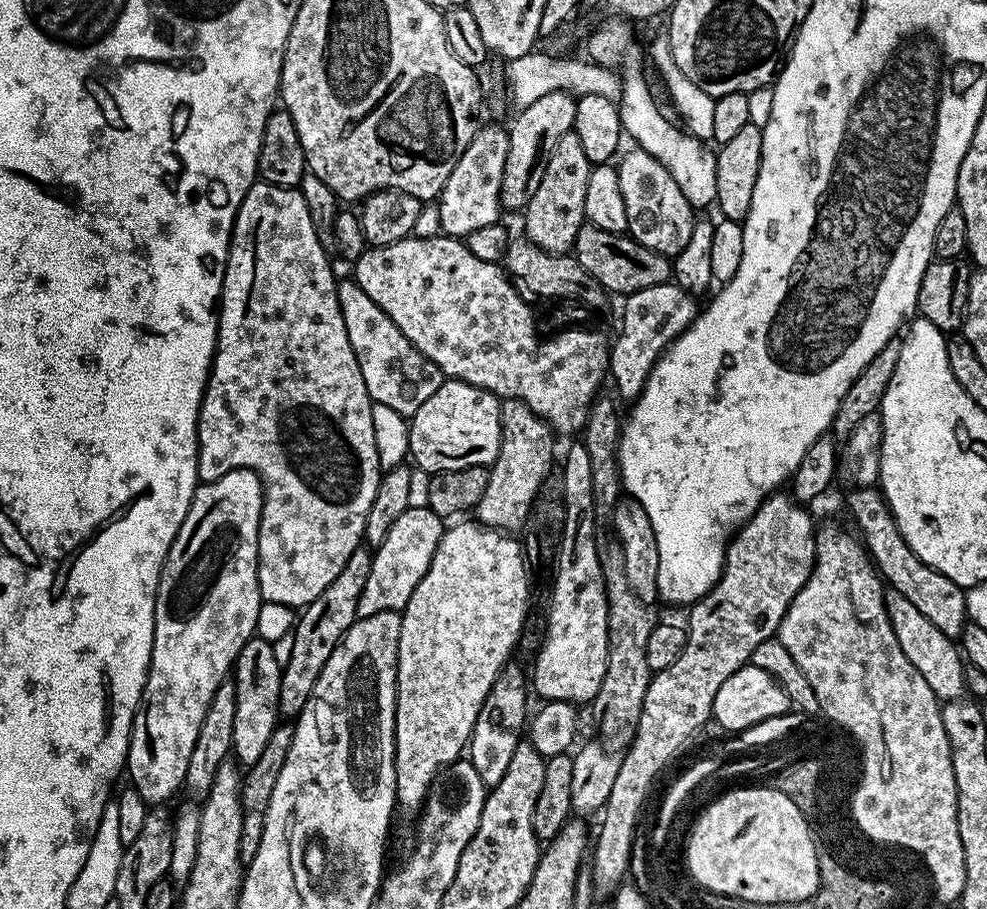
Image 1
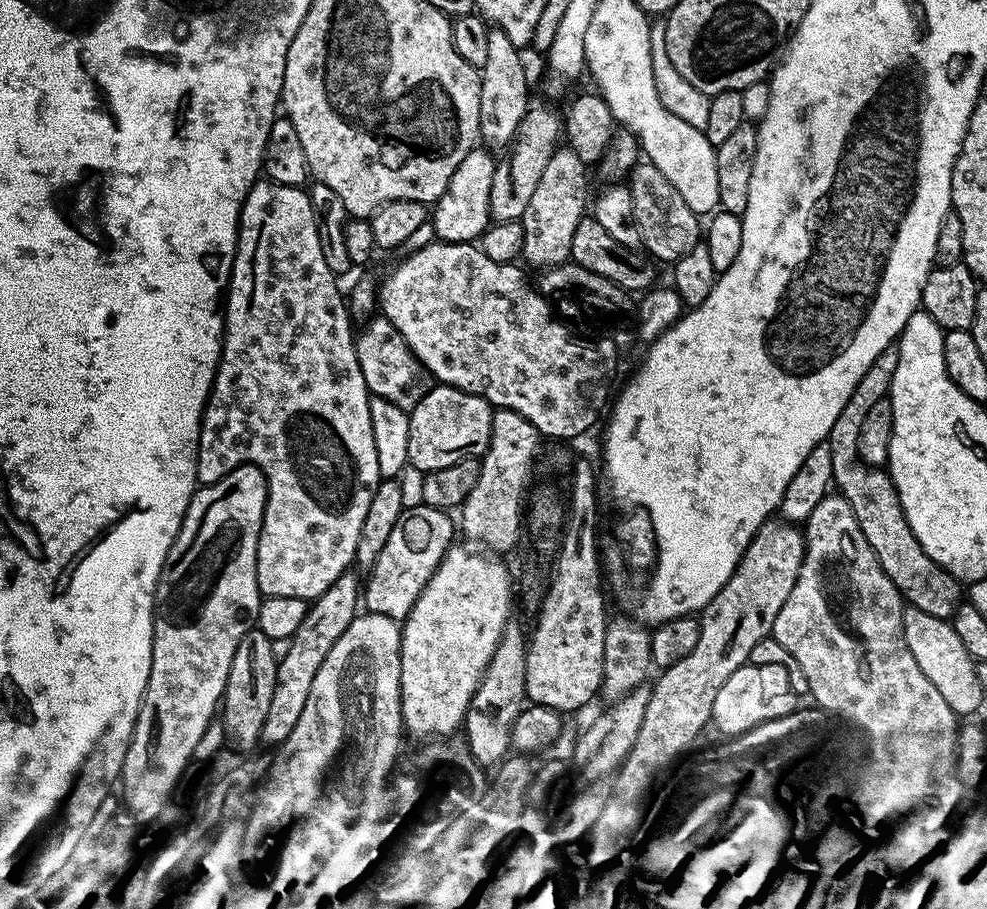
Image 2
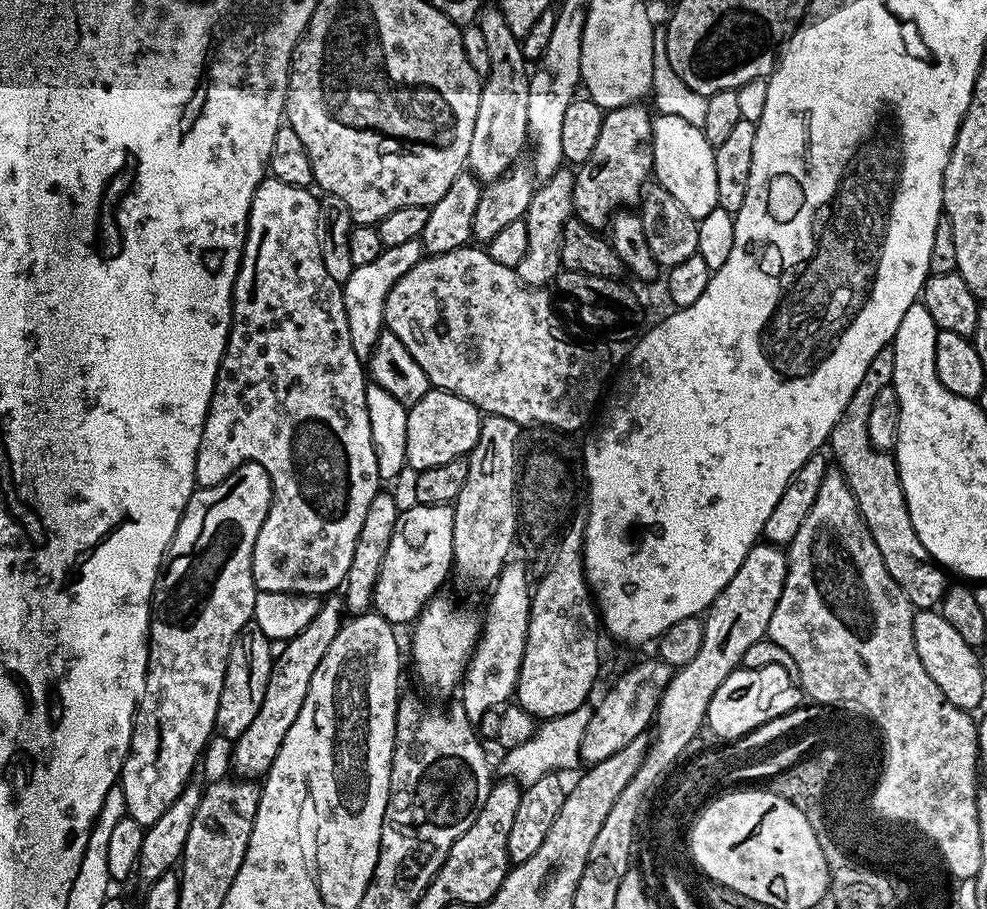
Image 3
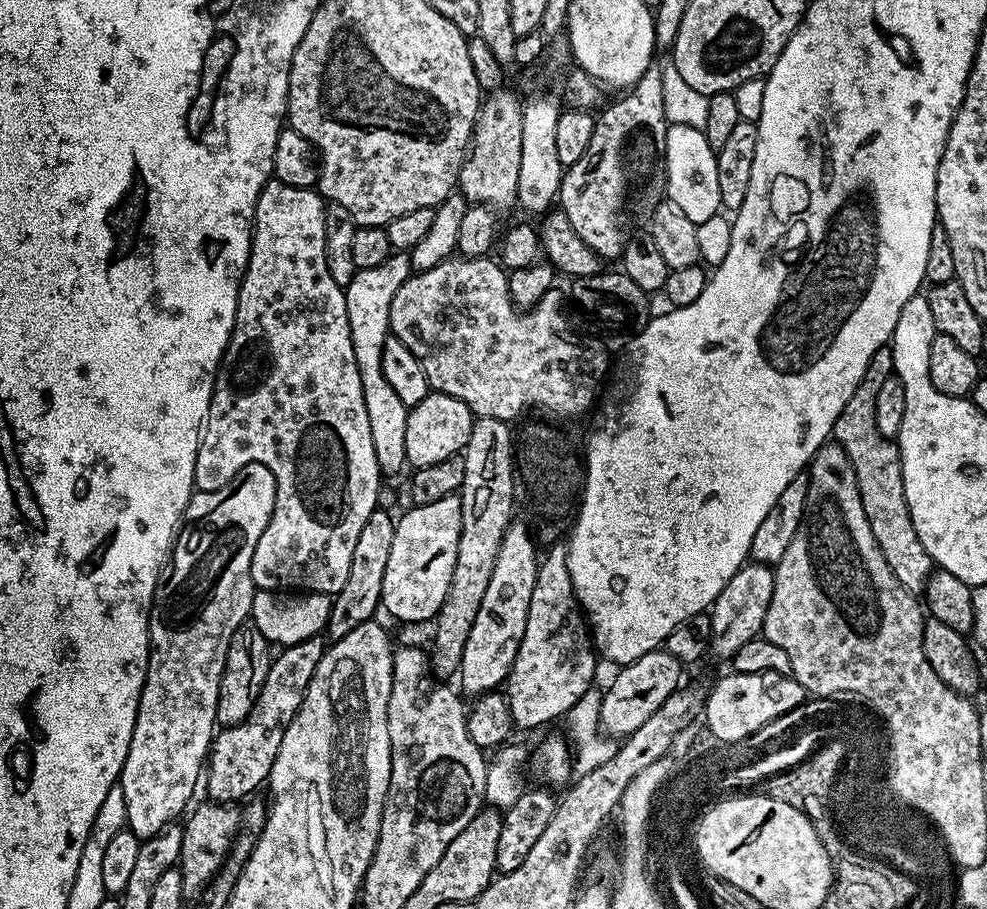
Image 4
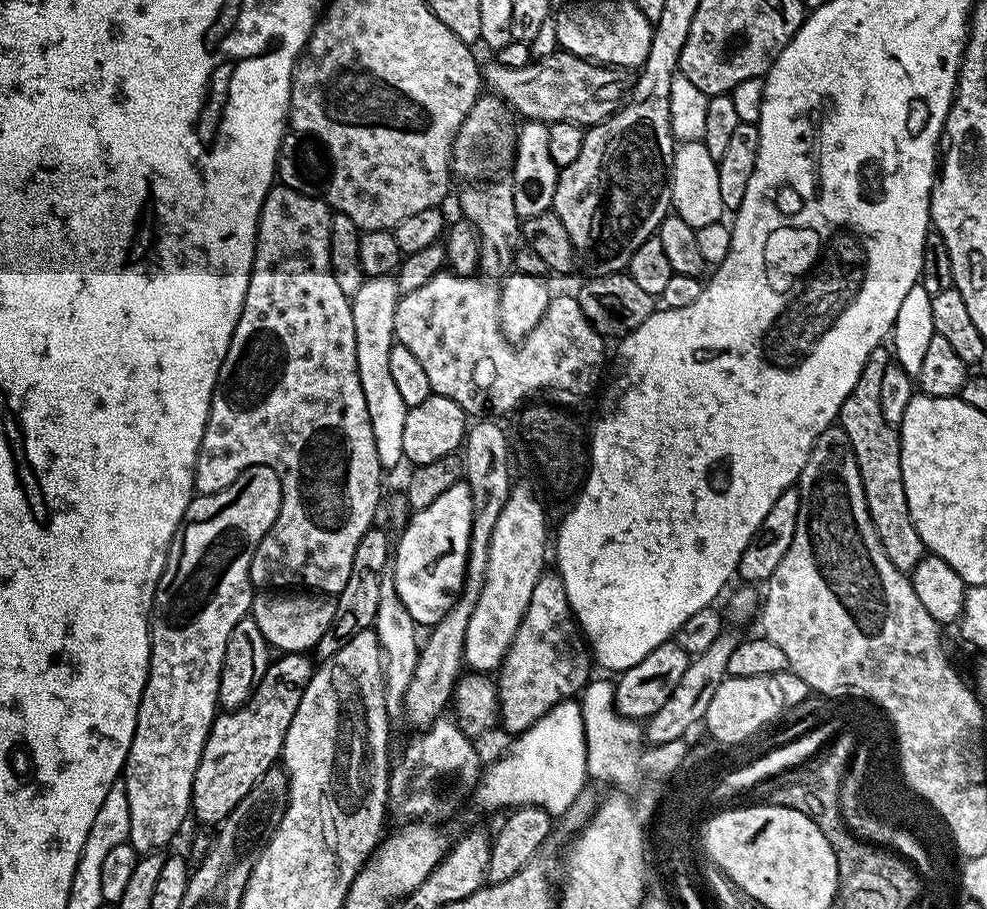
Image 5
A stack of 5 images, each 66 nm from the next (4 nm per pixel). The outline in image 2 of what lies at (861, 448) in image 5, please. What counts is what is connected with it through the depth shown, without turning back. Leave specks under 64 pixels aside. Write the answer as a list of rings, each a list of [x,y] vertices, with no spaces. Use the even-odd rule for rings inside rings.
[[[896,346],[882,350],[882,354],[874,358],[870,370],[866,370],[858,386],[854,386],[854,394],[850,394],[846,406],[842,406],[842,414],[838,414],[834,426],[830,426],[826,442],[830,446],[830,459],[834,466],[832,483],[835,491],[844,496],[846,502],[850,502],[850,510],[854,510],[854,518],[858,518],[858,526],[862,534],[866,534],[870,550],[874,550],[882,570],[894,582],[905,601],[926,614],[934,614],[934,618],[948,620],[962,603],[961,581],[938,566],[938,562],[934,562],[934,558],[922,550],[918,538],[914,538],[914,530],[910,530],[910,522],[906,522],[906,514],[892,477],[883,467],[865,464],[858,454],[858,434],[862,434],[862,422],[866,419],[866,413],[889,395],[894,370],[898,370]]]

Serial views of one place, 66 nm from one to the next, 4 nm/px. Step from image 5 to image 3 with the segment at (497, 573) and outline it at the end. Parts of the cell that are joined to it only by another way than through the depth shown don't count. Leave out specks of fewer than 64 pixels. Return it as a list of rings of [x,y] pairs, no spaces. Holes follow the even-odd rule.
[[[515,562],[505,564],[495,584],[491,585],[492,597],[488,600],[488,617],[483,617],[479,640],[476,641],[464,671],[462,703],[468,719],[473,722],[479,721],[478,718],[483,712],[491,713],[497,706],[511,701],[516,690],[522,666],[522,654],[526,650],[526,634],[533,594],[530,580],[528,584],[529,569],[523,563],[520,564]]]

